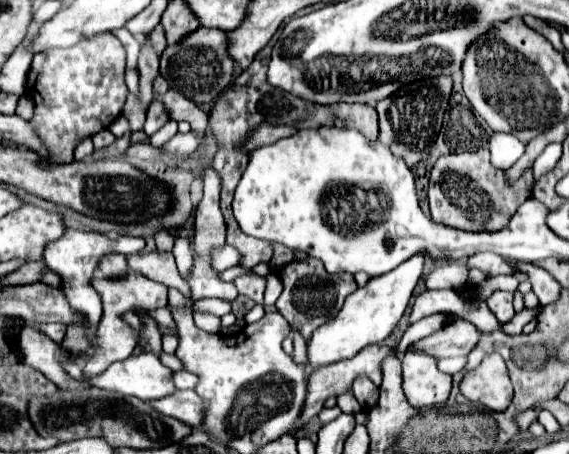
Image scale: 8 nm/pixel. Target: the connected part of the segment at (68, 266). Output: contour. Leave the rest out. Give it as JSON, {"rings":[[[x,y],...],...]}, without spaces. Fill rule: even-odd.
{"rings":[[[65,228],[63,236],[57,240],[51,240],[45,244],[43,250],[43,262],[51,268],[57,270],[57,274],[61,274],[61,278],[65,278],[65,296],[69,306],[73,306],[73,310],[83,318],[83,324],[75,324],[71,322],[67,326],[67,334],[65,334],[65,342],[63,348],[73,354],[73,356],[81,356],[85,354],[85,350],[89,350],[95,332],[97,332],[97,322],[101,318],[101,298],[97,298],[97,294],[93,292],[91,286],[91,278],[97,270],[97,258],[101,254],[107,252],[119,252],[119,254],[137,254],[143,252],[145,248],[145,240],[143,238],[133,238],[133,236],[107,236],[107,234],[97,234],[97,232],[85,232],[85,230],[75,230],[75,228]]]}

